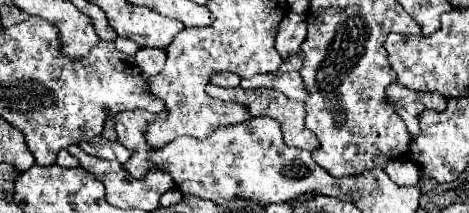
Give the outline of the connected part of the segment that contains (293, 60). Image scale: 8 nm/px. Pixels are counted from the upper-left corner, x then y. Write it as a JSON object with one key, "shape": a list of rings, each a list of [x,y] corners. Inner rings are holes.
{"shape":[[[295,53],[295,55],[289,55],[287,59],[283,59],[281,67],[277,69],[277,73],[287,73],[287,71],[301,71],[303,69],[303,53]]]}

